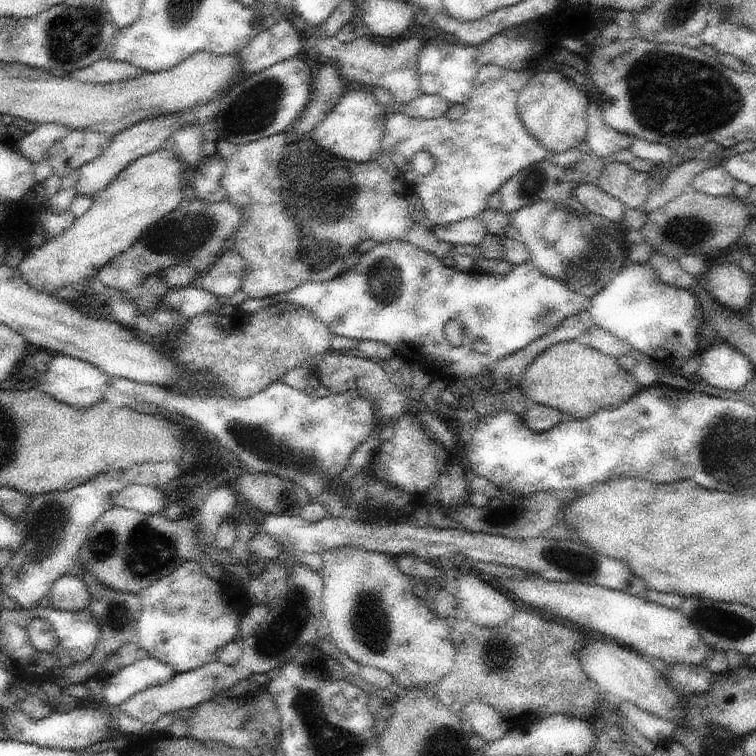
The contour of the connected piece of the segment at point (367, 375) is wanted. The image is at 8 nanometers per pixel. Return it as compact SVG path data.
M330 350L326 356L316 365L312 367L313 372L317 374L330 394L344 394L346 387L353 381L356 388L360 391L368 391L375 401L375 408L378 408L378 415L382 424L397 421L406 411L406 387L398 386L390 380L387 374L376 361L367 358L360 358L352 355L343 355L336 350Z

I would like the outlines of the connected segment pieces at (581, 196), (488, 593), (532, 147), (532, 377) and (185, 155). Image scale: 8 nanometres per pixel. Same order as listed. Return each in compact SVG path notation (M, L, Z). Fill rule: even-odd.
M596 183L580 184L574 190L577 201L586 207L588 212L600 214L612 222L620 222L626 214L626 206L610 194L606 194Z
M466 574L466 576L458 576L454 586L454 595L457 598L458 607L461 613L468 617L470 622L486 626L486 628L494 628L495 626L502 626L506 622L512 620L512 616L516 614L518 608L514 606L512 600L508 600L504 591L496 590L494 586L488 583L488 580L482 580L480 576L474 574Z
M496 64L482 66L470 100L465 104L466 112L458 120L452 121L445 115L437 119L417 119L402 112L386 115L384 154L397 152L411 161L418 152L426 151L434 157L434 170L416 180L416 194L433 226L478 217L488 208L490 196L498 193L523 168L548 160L568 170L586 158L578 148L561 153L546 150L522 124L518 116L518 96L536 69L512 71Z
M576 340L559 342L553 344L550 348L546 348L528 366L521 378L517 380L517 383L531 402L555 408L578 420L588 420L600 408L606 408L606 410L620 408L634 394L638 394L640 388L642 388L632 371L624 369L616 358L608 356L587 344L583 345Z
M184 124L173 134L178 157L188 164L188 170L195 170L205 157L204 132L196 124Z

